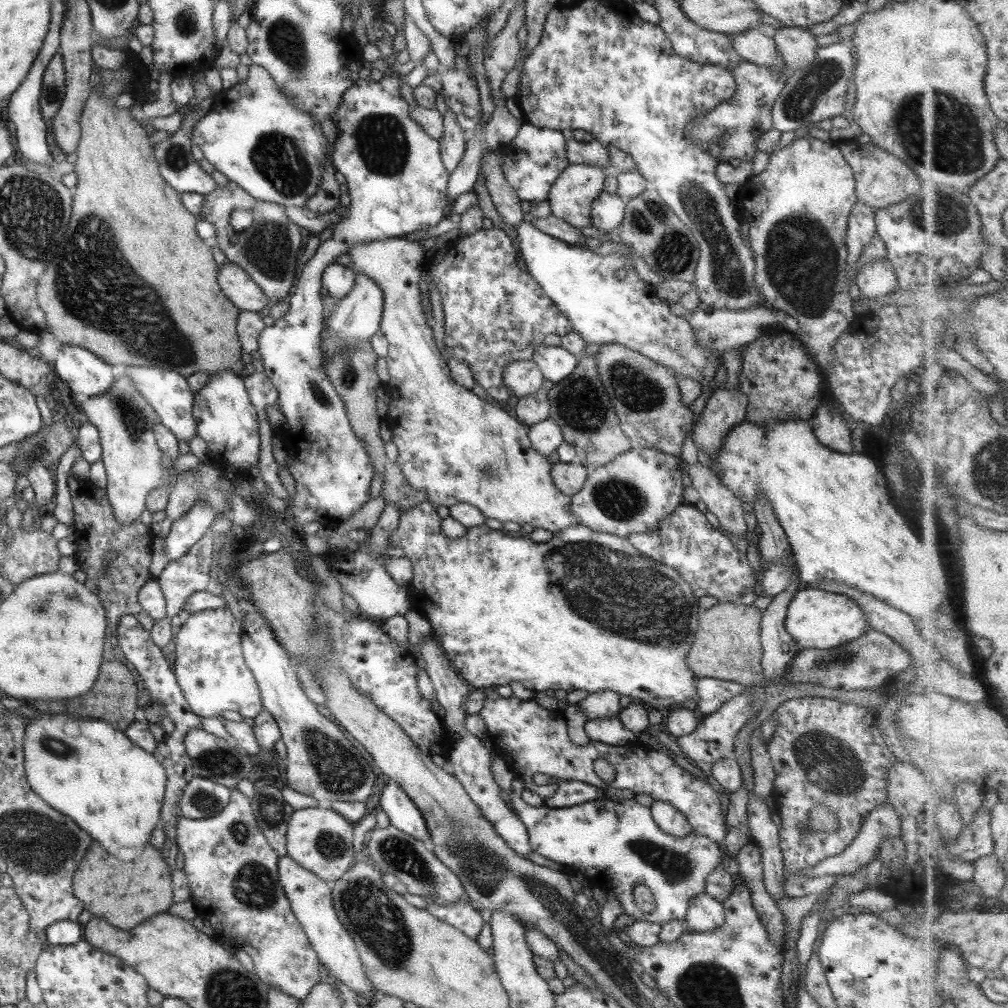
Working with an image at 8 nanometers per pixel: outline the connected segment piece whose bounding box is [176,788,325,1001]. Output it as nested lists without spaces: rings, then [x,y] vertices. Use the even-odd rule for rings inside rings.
[[[235,788],[231,791],[226,808],[218,816],[190,820],[179,815],[176,820],[176,842],[184,854],[184,870],[197,916],[208,920],[217,935],[230,936],[237,950],[244,950],[252,957],[257,974],[264,984],[274,985],[301,1001],[306,998],[311,988],[325,979],[324,972],[280,884],[277,868],[279,854],[260,830],[250,799]]]

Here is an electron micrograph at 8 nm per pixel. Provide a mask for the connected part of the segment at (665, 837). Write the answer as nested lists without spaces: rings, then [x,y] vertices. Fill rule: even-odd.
[[[513,788],[510,794],[512,794],[511,808],[524,823],[532,850],[570,869],[570,872],[580,870],[587,879],[599,877],[607,880],[613,885],[613,891],[622,905],[623,912],[628,916],[634,916],[636,921],[656,922],[663,925],[676,918],[686,925],[688,905],[698,895],[706,892],[708,875],[721,867],[723,853],[721,844],[694,832],[688,836],[670,836],[654,822],[650,808],[642,806],[634,798],[613,801],[604,797],[571,807],[550,808],[546,804],[538,807],[529,805],[522,799],[521,793],[514,791]],[[636,884],[644,884],[652,890],[656,900],[656,909],[652,912],[646,913],[636,905],[634,893],[632,893]]]

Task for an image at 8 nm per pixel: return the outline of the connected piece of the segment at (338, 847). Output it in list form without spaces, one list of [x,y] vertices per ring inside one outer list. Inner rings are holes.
[[[318,806],[296,809],[287,828],[287,856],[301,868],[308,869],[332,885],[351,869],[350,865],[355,856],[352,846],[354,827],[355,824],[330,808],[323,809]]]

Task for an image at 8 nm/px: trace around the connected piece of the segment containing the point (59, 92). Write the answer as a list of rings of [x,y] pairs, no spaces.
[[[56,53],[43,76],[42,92],[39,99],[42,117],[53,120],[65,98],[66,77],[62,55]]]

